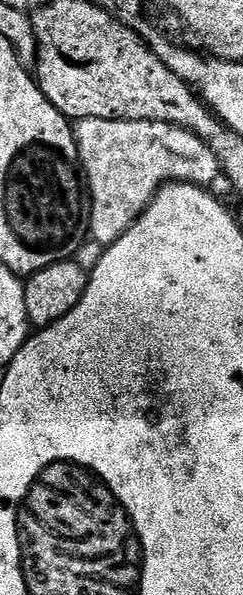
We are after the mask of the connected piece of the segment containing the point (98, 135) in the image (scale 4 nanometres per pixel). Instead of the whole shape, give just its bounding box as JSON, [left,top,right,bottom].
[73,118,221,248]

